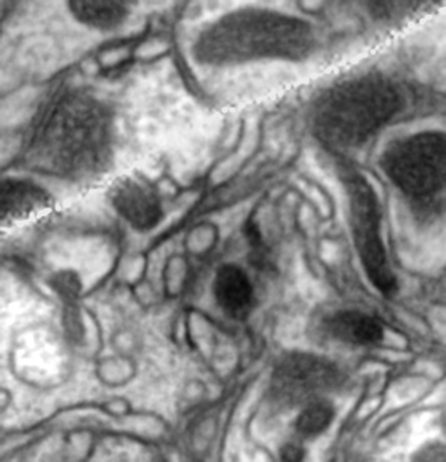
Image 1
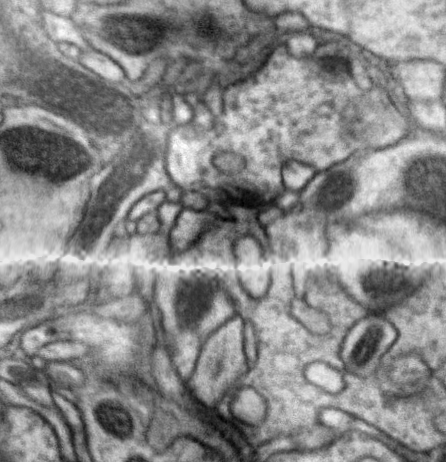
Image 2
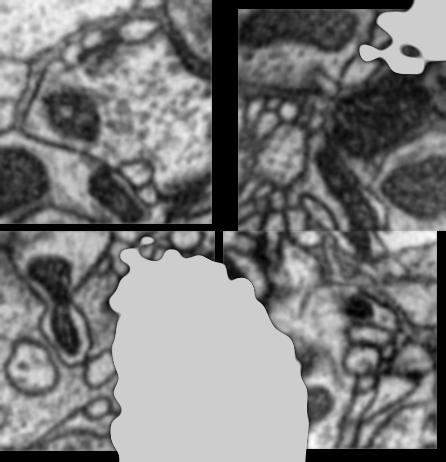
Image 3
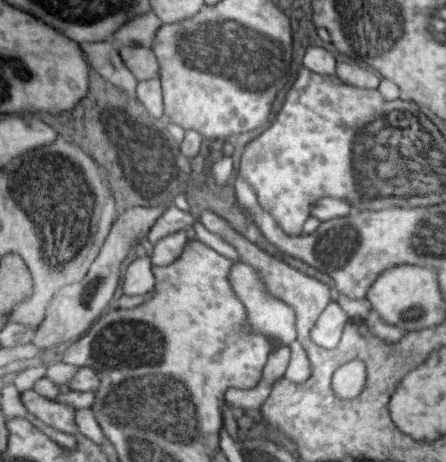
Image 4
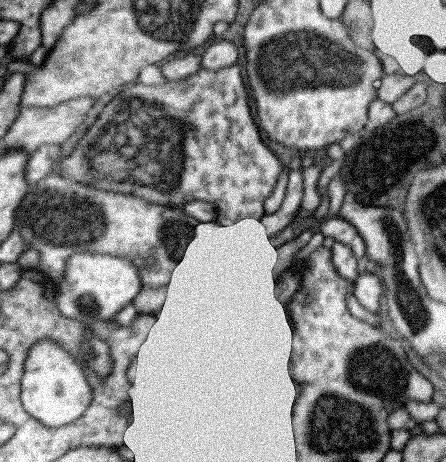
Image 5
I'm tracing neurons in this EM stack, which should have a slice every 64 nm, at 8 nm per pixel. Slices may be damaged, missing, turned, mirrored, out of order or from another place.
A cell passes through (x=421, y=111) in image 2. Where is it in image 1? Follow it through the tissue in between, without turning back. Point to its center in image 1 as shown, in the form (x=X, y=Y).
(x=4, y=152)

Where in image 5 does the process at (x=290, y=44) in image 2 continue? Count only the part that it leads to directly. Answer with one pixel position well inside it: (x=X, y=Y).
(x=222, y=54)

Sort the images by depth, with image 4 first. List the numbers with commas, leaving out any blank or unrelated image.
4, 5, 1, 3, 2

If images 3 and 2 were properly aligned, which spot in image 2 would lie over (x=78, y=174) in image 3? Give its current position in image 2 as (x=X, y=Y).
(x=362, y=177)

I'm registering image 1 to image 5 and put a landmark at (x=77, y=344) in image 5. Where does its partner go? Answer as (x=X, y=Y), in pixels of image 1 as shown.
(x=60, y=318)

